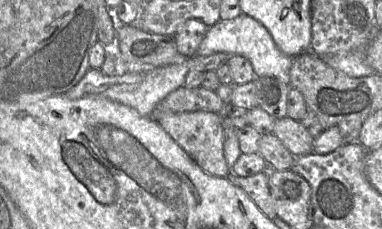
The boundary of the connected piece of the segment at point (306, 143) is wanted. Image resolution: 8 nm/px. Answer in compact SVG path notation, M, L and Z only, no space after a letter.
M287 116L277 119L273 134L294 156L303 156L313 152L314 137L309 134L300 121Z

